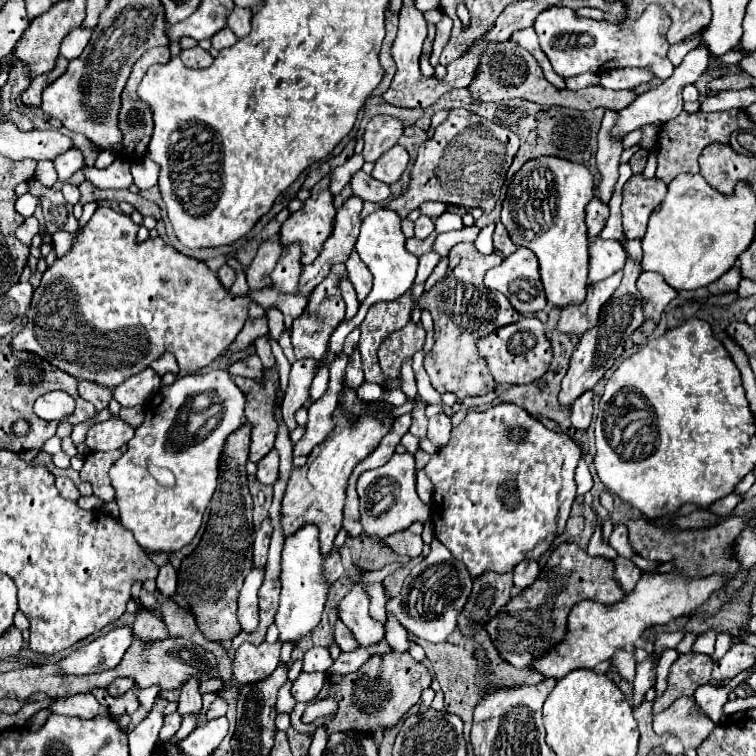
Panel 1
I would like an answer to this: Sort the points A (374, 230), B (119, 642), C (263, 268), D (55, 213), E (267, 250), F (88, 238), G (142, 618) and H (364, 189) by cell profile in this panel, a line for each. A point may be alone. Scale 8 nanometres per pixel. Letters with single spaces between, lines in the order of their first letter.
A
B
C E
D
F
G
H

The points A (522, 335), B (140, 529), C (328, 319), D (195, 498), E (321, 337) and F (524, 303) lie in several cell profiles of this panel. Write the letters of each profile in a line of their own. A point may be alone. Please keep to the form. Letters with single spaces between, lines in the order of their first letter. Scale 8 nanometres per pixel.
A
B D
C E
F

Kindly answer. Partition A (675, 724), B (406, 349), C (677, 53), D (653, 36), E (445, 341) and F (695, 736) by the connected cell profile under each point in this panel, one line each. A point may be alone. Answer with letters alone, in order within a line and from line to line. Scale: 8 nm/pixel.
A F
B
C
D
E

